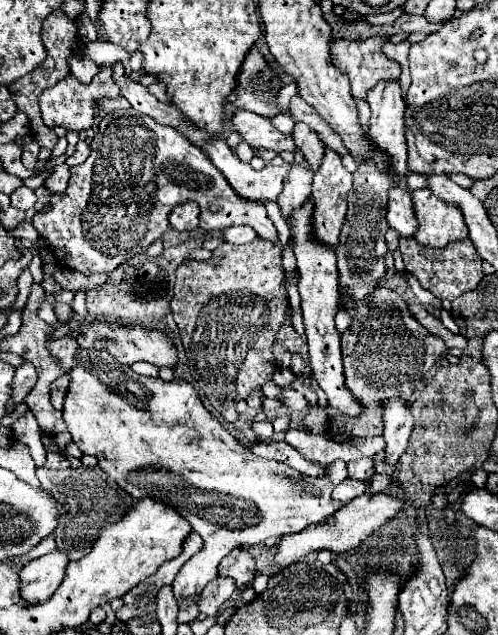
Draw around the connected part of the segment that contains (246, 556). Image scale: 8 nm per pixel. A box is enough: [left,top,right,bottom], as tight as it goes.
[218,548,256,588]

